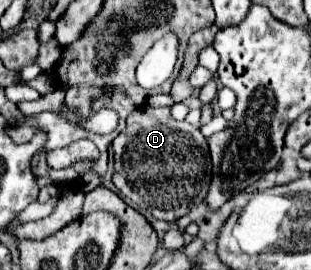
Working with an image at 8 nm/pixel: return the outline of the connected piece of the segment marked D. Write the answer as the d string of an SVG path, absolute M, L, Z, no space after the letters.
M141 107L127 119L127 127L113 139L115 175L113 183L119 193L131 199L141 209L147 209L155 219L177 221L191 207L199 205L211 183L209 147L199 127L179 123L171 117L171 107Z

